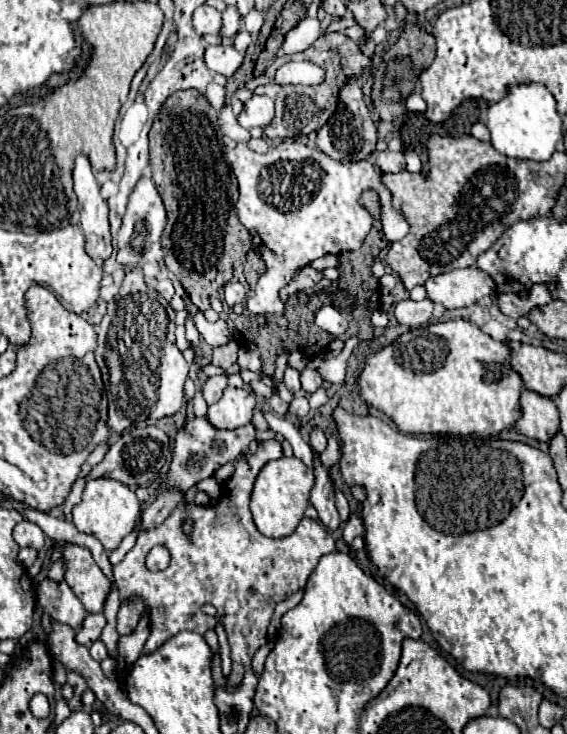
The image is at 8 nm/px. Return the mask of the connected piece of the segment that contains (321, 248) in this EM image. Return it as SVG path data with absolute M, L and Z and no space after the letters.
M285 139L265 155L249 149L247 143L239 143L225 159L239 183L239 219L251 233L253 247L267 265L265 275L259 277L253 289L255 293L247 299L247 309L253 315L281 315L283 301L279 299L279 291L301 267L327 253L341 255L363 245L373 227L373 217L359 203L363 191L377 191L381 215L387 215L387 223L393 225L397 239L403 239L409 231L405 219L391 207L391 193L381 183L381 169L367 159L341 163L319 151L317 145L305 145L295 139Z

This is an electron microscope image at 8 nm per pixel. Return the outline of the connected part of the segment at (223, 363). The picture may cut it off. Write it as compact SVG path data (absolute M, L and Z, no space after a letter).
M231 341L229 345L225 345L225 347L215 347L213 349L213 359L211 359L211 363L215 365L215 367L221 367L221 369L229 369L235 361L237 361L237 345Z

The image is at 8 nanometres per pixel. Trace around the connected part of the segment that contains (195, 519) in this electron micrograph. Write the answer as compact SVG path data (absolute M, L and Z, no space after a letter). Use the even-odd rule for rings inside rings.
M275 439L261 443L255 455L235 463L235 473L223 483L217 505L179 505L165 523L137 535L135 547L121 563L113 565L113 579L121 599L139 595L147 601L151 635L143 653L155 651L163 641L179 631L195 631L203 635L203 631L215 629L215 623L221 621L231 647L231 673L225 679L227 685L237 687L245 671L251 669L253 653L267 643L267 625L275 605L295 591L305 589L319 557L335 551L335 541L325 527L307 517L301 519L299 527L291 535L281 539L271 539L257 531L249 511L251 489L261 467L279 455L283 455L281 443ZM185 521L191 521L189 535L183 533ZM157 543L163 543L171 551L171 563L167 569L151 573L145 569L145 555ZM207 601L215 605L215 617L201 611L201 605Z

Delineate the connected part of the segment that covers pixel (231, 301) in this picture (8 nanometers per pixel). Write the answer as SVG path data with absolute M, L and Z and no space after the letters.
M228 282L224 286L224 300L229 308L246 300L246 290L239 282Z

